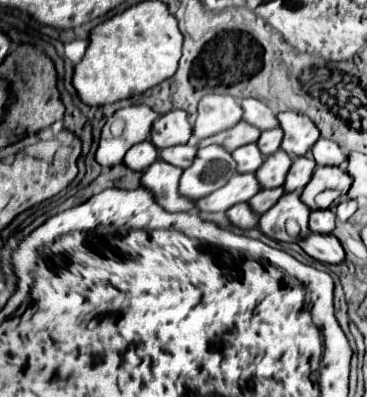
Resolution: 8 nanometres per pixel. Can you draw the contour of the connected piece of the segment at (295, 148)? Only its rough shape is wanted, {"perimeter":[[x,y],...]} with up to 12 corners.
{"perimeter":[[279,113],[281,149],[309,155],[319,139],[315,123],[301,113]]}

